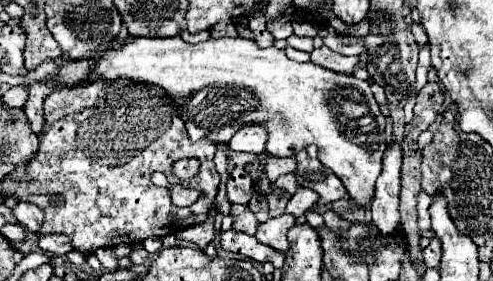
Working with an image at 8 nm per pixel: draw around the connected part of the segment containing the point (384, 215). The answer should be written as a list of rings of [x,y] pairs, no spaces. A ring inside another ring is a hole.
[[[393,142],[385,150],[383,172],[377,178],[375,196],[371,202],[373,224],[379,228],[383,236],[393,234],[399,226],[399,190],[401,190],[399,170],[401,170],[401,146]]]

